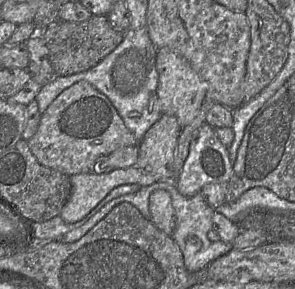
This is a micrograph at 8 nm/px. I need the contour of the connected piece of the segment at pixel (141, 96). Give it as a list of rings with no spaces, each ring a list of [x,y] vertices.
[[[146,28],[124,32],[121,43],[97,65],[89,70],[69,76],[54,76],[42,85],[36,100],[40,113],[44,113],[52,101],[66,88],[84,80],[102,92],[116,108],[125,126],[140,142],[147,130],[163,114],[159,104],[157,88],[159,75],[156,69],[157,48],[149,37]]]

